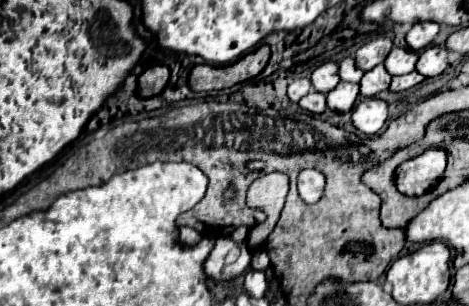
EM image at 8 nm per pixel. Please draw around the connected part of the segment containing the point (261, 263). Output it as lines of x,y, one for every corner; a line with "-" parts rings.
260,247
260,249
256,249
254,251
254,255
252,255
252,263
250,263
250,269
254,269
254,271
266,271
270,267
270,259
268,259
268,255
266,255
266,251

